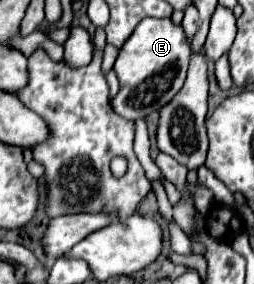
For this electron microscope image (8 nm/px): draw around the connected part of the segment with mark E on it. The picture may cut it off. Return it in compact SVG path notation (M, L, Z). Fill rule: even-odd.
M144 18L136 26L132 36L126 40L126 44L120 48L120 54L118 54L116 64L114 64L114 70L116 70L118 80L120 80L120 90L112 98L114 112L118 116L134 122L134 120L144 120L152 112L164 108L176 96L176 92L180 92L180 88L184 86L186 70L188 70L188 58L190 58L190 42L188 42L182 26L172 24L170 18Z

